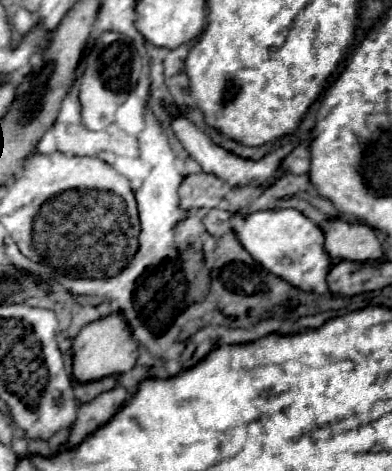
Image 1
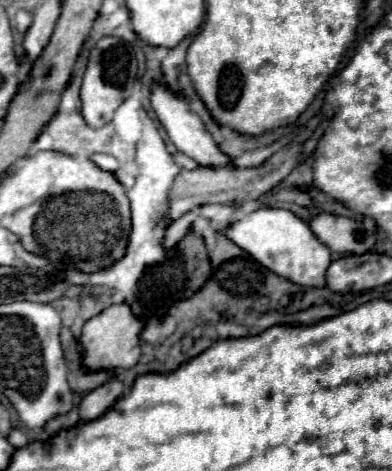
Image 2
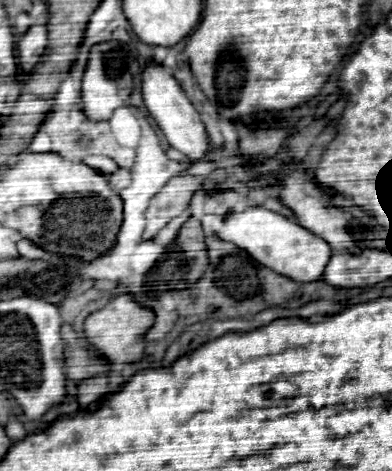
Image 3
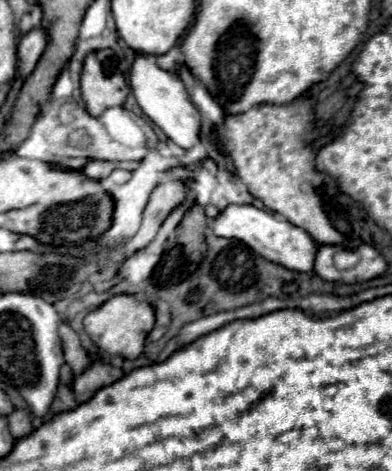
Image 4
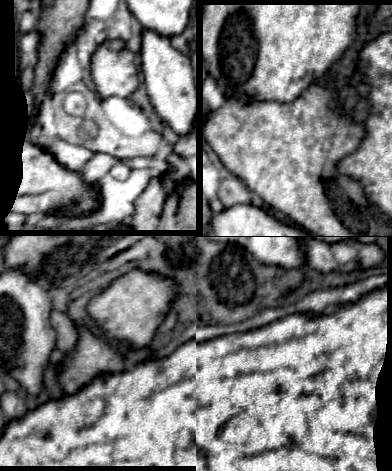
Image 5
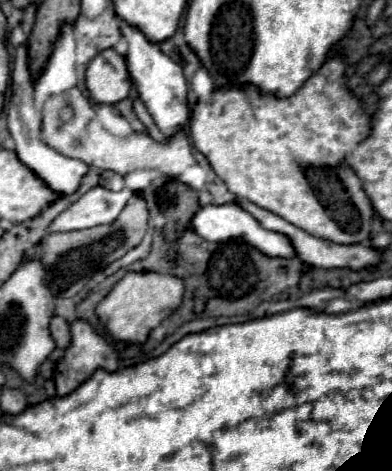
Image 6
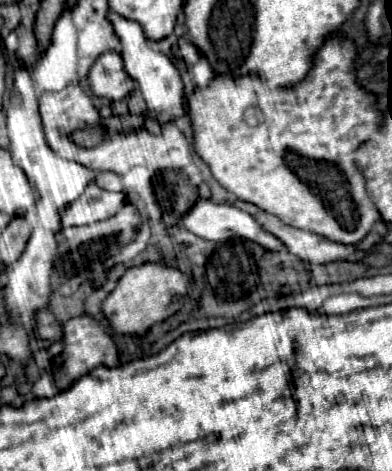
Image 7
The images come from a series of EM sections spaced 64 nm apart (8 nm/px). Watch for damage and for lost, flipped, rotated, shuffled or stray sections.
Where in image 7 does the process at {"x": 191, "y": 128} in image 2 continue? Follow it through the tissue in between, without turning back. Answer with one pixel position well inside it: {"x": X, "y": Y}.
{"x": 162, "y": 86}

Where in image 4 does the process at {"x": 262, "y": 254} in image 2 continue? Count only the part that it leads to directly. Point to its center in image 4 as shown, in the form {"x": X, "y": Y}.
{"x": 277, "y": 241}

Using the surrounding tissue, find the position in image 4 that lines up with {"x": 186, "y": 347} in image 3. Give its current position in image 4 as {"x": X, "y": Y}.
{"x": 185, "y": 347}

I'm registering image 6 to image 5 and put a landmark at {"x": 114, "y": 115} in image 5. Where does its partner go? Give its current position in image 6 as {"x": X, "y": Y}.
{"x": 106, "y": 124}

